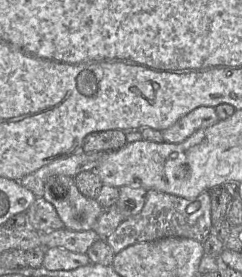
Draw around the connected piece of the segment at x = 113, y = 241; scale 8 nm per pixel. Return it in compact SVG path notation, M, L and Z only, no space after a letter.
M147 190L146 201L142 210L127 219L104 239L115 254L126 247L155 241L167 237L191 238L203 243L211 232L211 200L209 191L202 192L196 198L183 198L158 190Z

